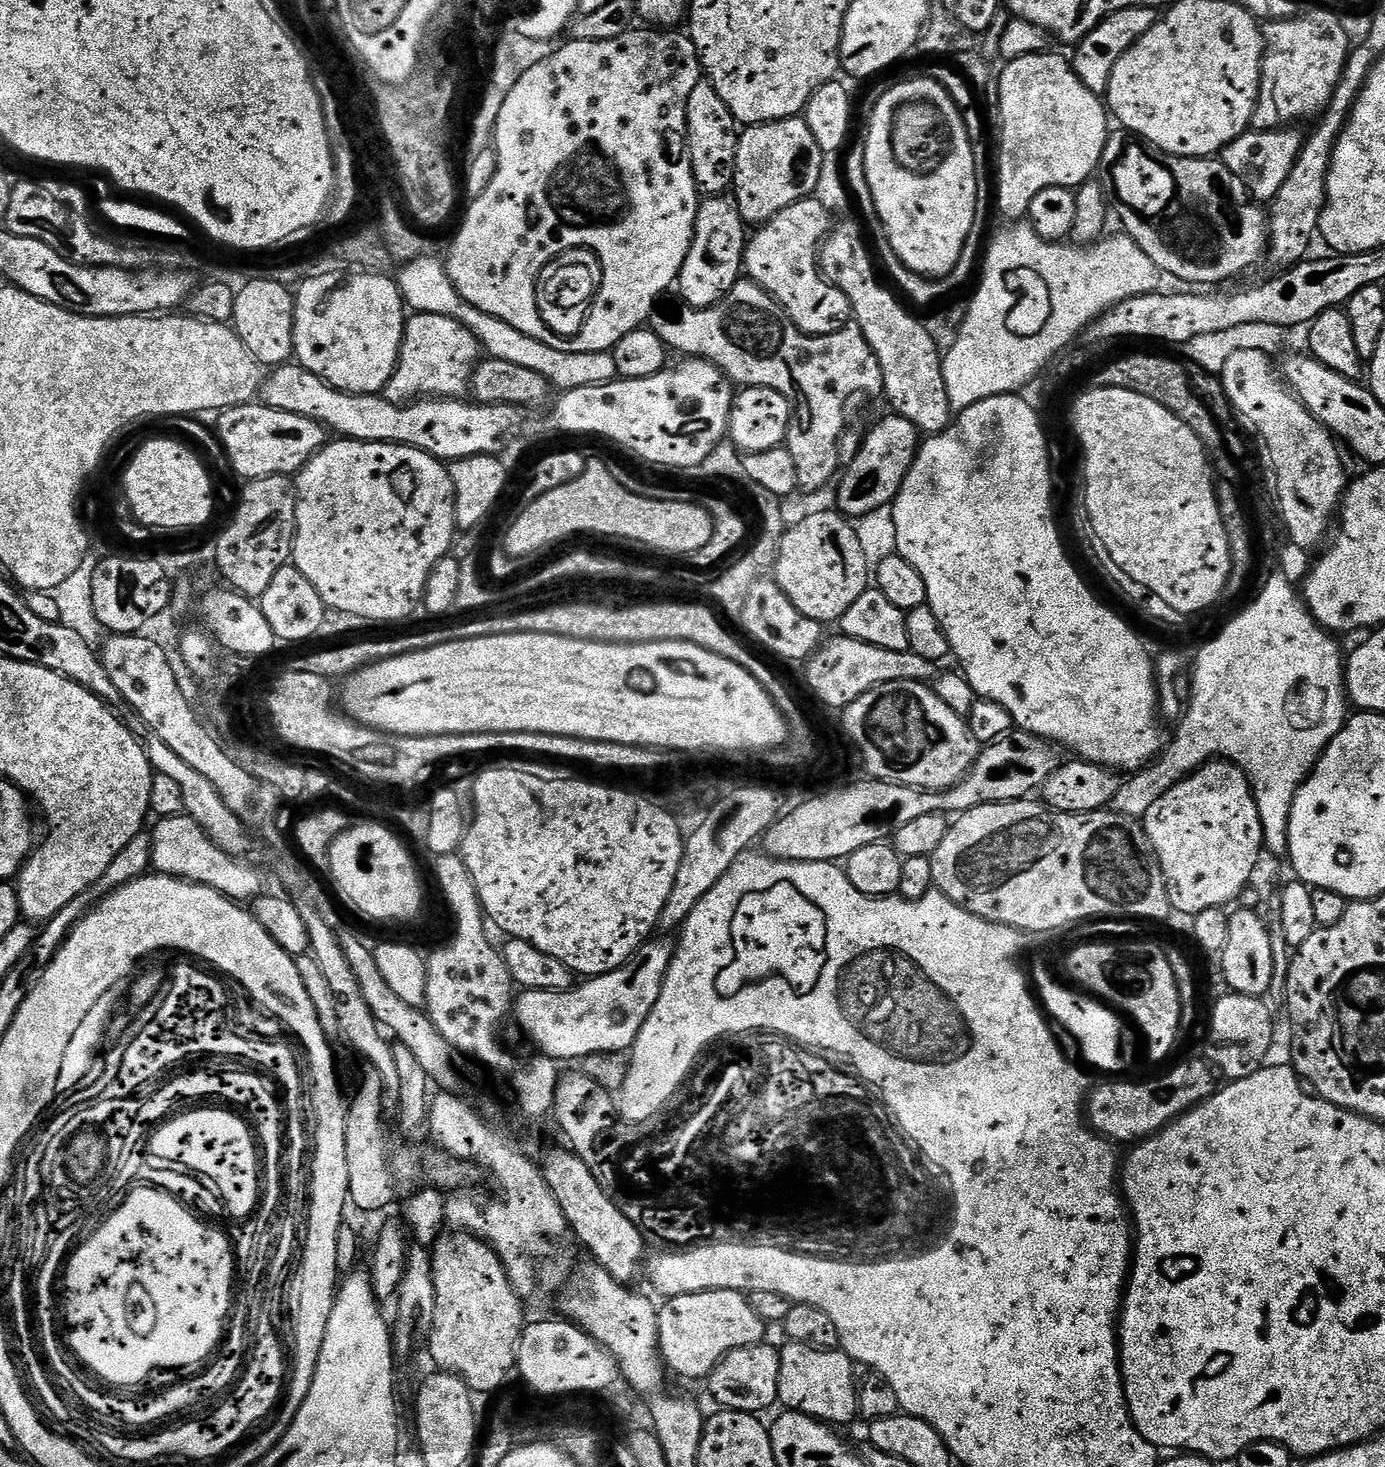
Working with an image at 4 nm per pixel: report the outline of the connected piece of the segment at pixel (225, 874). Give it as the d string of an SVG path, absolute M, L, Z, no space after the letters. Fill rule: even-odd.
M166 816L155 821L156 829L150 832L152 842L152 868L161 876L177 876L191 884L210 886L229 900L252 902L265 895L264 880L243 859L218 850L194 818ZM247 900L247 901L244 901Z

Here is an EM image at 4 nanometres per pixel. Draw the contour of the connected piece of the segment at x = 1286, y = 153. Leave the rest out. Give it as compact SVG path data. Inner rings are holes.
M1288 126L1270 132L1249 130L1224 147L1222 162L1231 168L1241 185L1248 184L1246 192L1253 201L1275 200L1276 195L1282 190L1282 182L1286 182L1286 178L1291 174L1302 143L1302 136L1292 131L1296 130Z

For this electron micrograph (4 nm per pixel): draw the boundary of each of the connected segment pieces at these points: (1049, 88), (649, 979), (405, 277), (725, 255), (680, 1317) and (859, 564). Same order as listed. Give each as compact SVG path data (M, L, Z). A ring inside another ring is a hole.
M1050 51L1009 60L1000 76L996 208L1008 222L1023 221L1034 194L1046 188L1075 190L1091 181L1110 135L1105 101L1076 77L1065 57Z
M666 936L646 940L636 949L635 955L624 966L606 975L585 979L582 985L575 985L566 991L521 991L513 1003L512 1016L523 1032L536 1044L536 1050L548 1059L569 1062L586 1055L618 1053L631 1049L642 1026L657 1004L662 982L668 972L675 952L673 941Z
M423 254L405 263L399 270L398 283L400 293L404 295L404 303L413 313L442 314L446 318L454 318L474 334L481 349L491 359L502 362L514 362L517 366L526 366L526 370L534 370L534 374L542 374L549 385L556 390L581 388L582 386L598 386L608 384L617 379L614 358L611 352L591 352L590 354L570 354L566 350L554 350L554 346L546 346L546 342L538 342L538 338L530 338L530 334L522 334L522 330L514 330L510 322L502 322L502 318L494 318L466 302L462 294L450 282L445 261L436 256Z
M726 194L705 197L696 212L690 250L677 276L676 288L680 290L681 301L692 308L708 308L724 297L741 277L745 243L746 225L735 199Z
M710 1290L709 1292L691 1292L685 1296L673 1296L665 1299L658 1308L658 1334L660 1346L658 1355L664 1361L669 1373L677 1372L688 1380L707 1377L716 1363L728 1352L759 1344L765 1339L766 1325L748 1302L748 1296L734 1290Z
M835 510L812 512L793 528L791 525L781 538L774 579L803 616L828 626L831 620L839 622L842 614L869 587L870 567L863 557L856 529L845 517Z

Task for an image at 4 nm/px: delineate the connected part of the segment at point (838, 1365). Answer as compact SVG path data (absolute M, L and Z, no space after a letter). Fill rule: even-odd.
M785 1343L785 1348L779 1349L780 1365L778 1366L778 1394L777 1401L789 1412L801 1412L804 1416L811 1416L829 1426L848 1424L857 1419L856 1407L856 1369L854 1361L842 1350L834 1348L811 1348L805 1344Z

